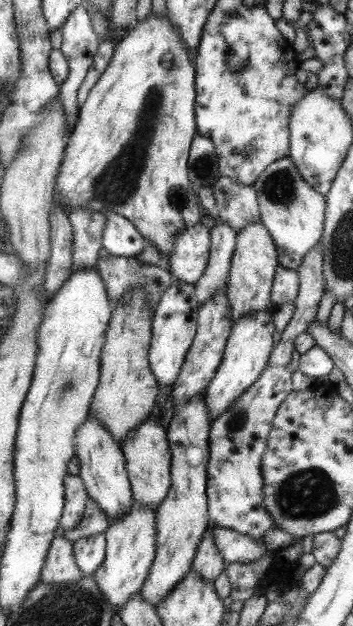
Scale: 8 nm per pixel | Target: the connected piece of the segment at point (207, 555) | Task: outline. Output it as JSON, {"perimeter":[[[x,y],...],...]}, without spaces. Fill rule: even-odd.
{"perimeter":[[[212,524],[203,534],[201,541],[198,543],[194,559],[192,560],[192,571],[204,580],[204,583],[214,583],[214,579],[222,573],[226,564],[222,561],[222,555],[216,550],[211,538]]]}

